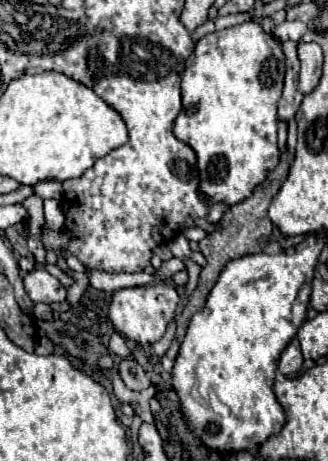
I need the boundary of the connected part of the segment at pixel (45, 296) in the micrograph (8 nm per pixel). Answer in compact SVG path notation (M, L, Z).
M43 268L31 270L23 278L23 282L25 282L25 292L33 302L57 304L57 302L63 302L67 296L67 290L61 286L61 282Z

